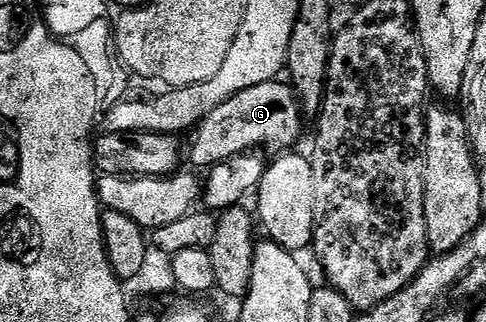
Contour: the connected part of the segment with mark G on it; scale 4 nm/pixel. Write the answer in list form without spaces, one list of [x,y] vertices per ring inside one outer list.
[[[281,81],[257,82],[255,86],[223,97],[193,131],[194,143],[188,146],[189,161],[191,158],[196,165],[209,168],[237,154],[266,150],[286,152],[297,147],[294,145],[302,134],[304,115],[294,87]]]

